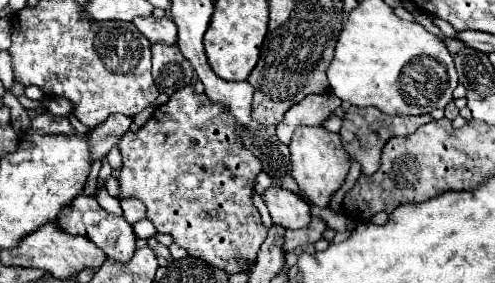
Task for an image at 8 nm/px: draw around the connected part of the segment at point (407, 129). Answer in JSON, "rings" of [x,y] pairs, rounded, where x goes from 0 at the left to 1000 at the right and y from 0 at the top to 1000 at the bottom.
{"rings":[[[707,378],[691,420],[691,456],[687,456],[687,491],[707,548],[707,569],[723,569],[731,583],[731,618],[756,618],[768,590],[768,534],[780,512],[784,491],[800,477],[824,477],[836,470],[844,449],[861,442],[873,428],[873,406],[844,406],[844,413],[792,413],[780,406],[756,378]]]}

